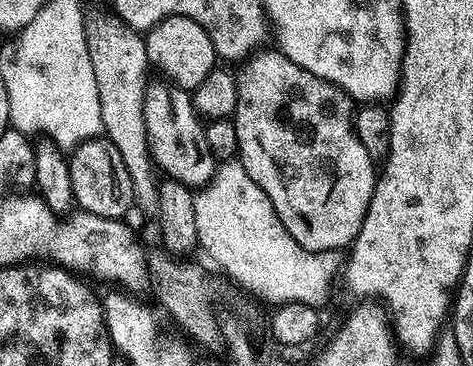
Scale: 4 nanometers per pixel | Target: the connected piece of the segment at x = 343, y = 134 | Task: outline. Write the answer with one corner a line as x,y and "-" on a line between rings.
280,50
265,51
254,51
240,65
242,68
236,69
235,72
237,78
237,109
233,112
231,119
235,126
235,134
239,138
239,146
237,147
239,163
243,166
243,170
247,170
247,174
251,174
251,182
258,184
263,190
263,194
267,194
267,198
271,198
271,206
275,210
279,222
283,222
287,234
291,234
291,238
295,238
295,242
299,242
299,246
303,246
312,252
337,252
338,250
348,249
363,226
363,218
367,214
367,206
373,197
373,188
377,184
378,177
378,173
375,171
375,162
367,154
367,150
363,150
363,142
359,142
357,132
353,128
354,101
350,100
343,89
335,87
331,82
327,82
315,74
311,74
311,70
291,62
291,58
284,56

